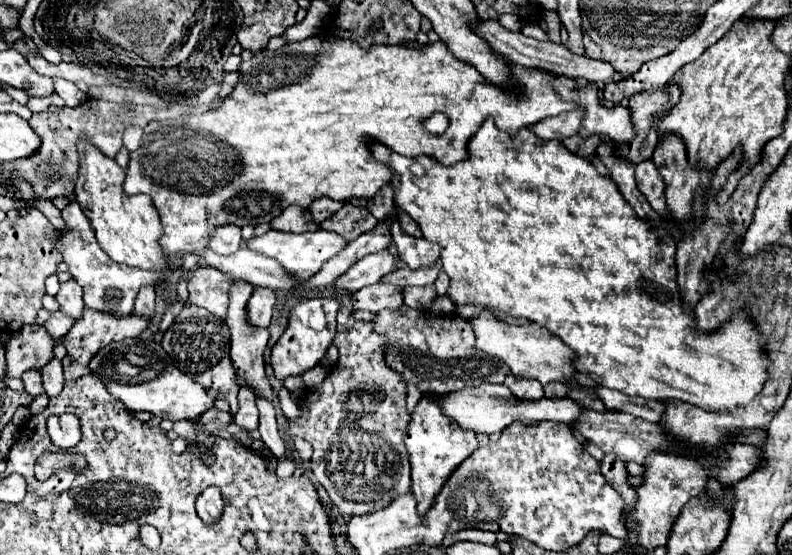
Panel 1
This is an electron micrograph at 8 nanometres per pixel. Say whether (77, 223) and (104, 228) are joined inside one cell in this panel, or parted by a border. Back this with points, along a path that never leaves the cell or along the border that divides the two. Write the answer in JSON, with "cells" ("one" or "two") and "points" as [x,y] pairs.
{"cells":"two","points":[[74,199],[79,201],[85,216],[91,221],[91,226],[95,229],[97,242],[103,249],[103,252],[113,262],[124,263]]}

